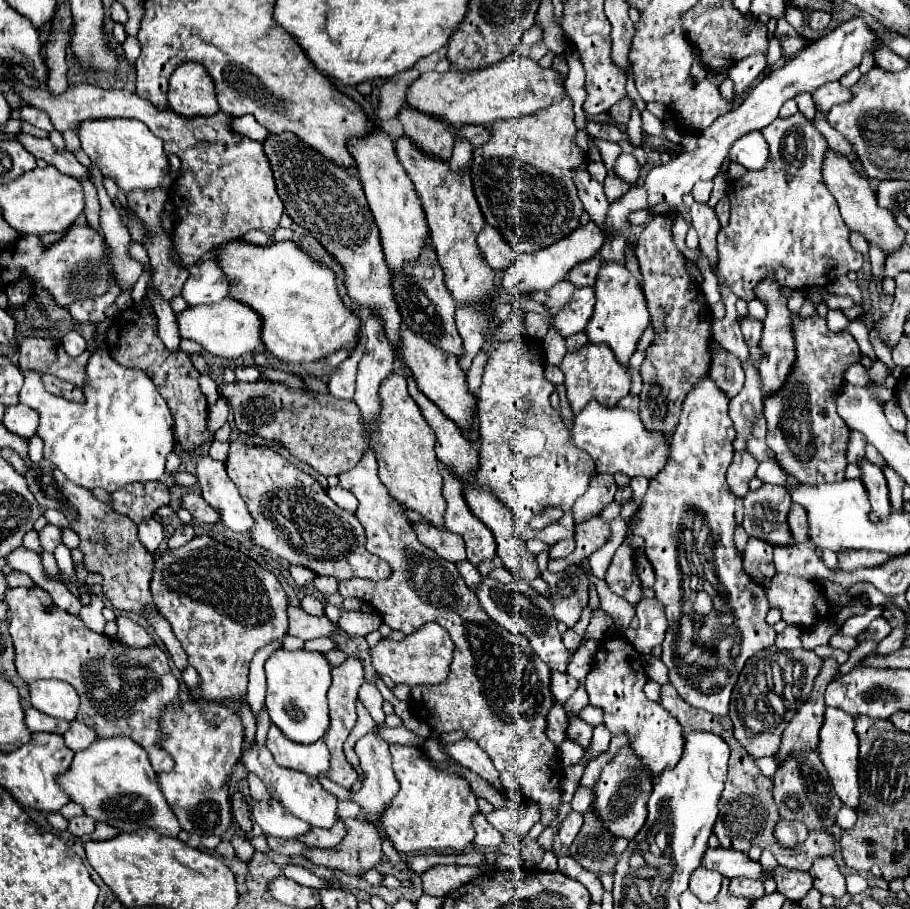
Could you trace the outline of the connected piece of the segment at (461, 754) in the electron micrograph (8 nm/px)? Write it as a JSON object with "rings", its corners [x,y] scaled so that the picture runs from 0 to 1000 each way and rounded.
{"rings":[[[510,812],[505,816],[499,816],[499,818],[492,818],[488,821],[490,827],[503,838],[508,840],[510,845],[523,849],[530,858],[534,858],[536,862],[541,862],[543,867],[547,867],[549,871],[554,867],[549,867],[549,858],[545,854],[545,845],[541,843],[541,836],[536,834],[536,829],[527,823],[527,818],[523,814],[516,814],[516,812]]]}

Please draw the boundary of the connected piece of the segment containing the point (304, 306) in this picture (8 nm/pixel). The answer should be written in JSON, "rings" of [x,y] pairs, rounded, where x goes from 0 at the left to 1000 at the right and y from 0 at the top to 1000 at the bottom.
{"rings":[[[266,264],[244,268],[240,275],[240,290],[246,293],[246,299],[255,308],[253,326],[273,334],[277,341],[286,343],[290,350],[290,378],[297,389],[301,389],[310,398],[321,400],[334,400],[334,398],[347,398],[358,394],[360,389],[367,389],[371,385],[389,387],[393,374],[396,374],[396,361],[398,352],[378,337],[371,315],[369,315],[369,301],[352,286],[343,284],[336,275],[332,275],[321,264],[303,266],[299,271],[279,271],[270,268]]]}

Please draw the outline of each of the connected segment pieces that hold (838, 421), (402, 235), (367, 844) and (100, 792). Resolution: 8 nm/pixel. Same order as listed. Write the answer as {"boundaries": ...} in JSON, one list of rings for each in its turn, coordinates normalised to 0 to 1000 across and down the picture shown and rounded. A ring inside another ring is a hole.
{"boundaries":[[[[877,343],[870,345],[870,356],[873,356],[873,372],[875,372],[875,398],[870,403],[870,409],[857,431],[844,433],[840,438],[840,458],[844,464],[844,480],[842,488],[851,495],[855,502],[855,508],[870,519],[881,532],[888,535],[899,535],[905,530],[923,530],[927,528],[930,519],[930,488],[934,482],[934,471],[930,464],[923,460],[919,453],[919,429],[921,425],[927,422],[927,409],[945,398],[947,389],[945,383],[938,374],[938,370],[932,363],[925,365],[914,365],[908,356],[908,350],[895,345],[888,350],[881,350]]],[[[415,141],[407,152],[402,150],[400,154],[385,154],[382,163],[391,176],[393,194],[398,198],[404,227],[418,251],[424,290],[431,299],[442,299],[444,293],[455,290],[462,284],[466,271],[473,264],[473,253],[468,246],[464,222],[455,209],[451,194],[446,191],[444,183],[435,172],[431,152],[424,145]]],[[[393,900],[378,902],[382,917],[369,931],[369,935],[345,933],[338,937],[338,946],[358,955],[367,955],[387,964],[400,964],[400,959],[413,955],[420,946],[420,922],[413,909],[400,906]]],[[[125,810],[125,812],[108,812],[101,823],[95,823],[92,827],[86,827],[81,832],[81,838],[73,851],[64,856],[66,867],[79,878],[79,882],[92,887],[92,893],[101,898],[105,904],[116,904],[134,915],[149,915],[152,911],[169,911],[178,920],[196,920],[198,906],[193,902],[193,895],[185,887],[176,862],[174,851],[167,847],[167,840],[163,836],[163,829],[158,823],[154,823],[149,816],[141,814],[141,810]]]]}

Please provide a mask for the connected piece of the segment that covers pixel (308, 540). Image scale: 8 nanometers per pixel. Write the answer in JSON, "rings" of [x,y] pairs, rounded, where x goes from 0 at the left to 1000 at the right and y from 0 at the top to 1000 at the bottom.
{"rings":[[[253,488],[248,517],[281,570],[281,581],[275,590],[284,601],[305,609],[319,620],[341,625],[349,634],[367,634],[369,638],[391,634],[404,638],[429,636],[431,625],[426,625],[426,618],[400,603],[402,587],[391,563],[369,557],[341,521],[327,517],[297,491]]]}

